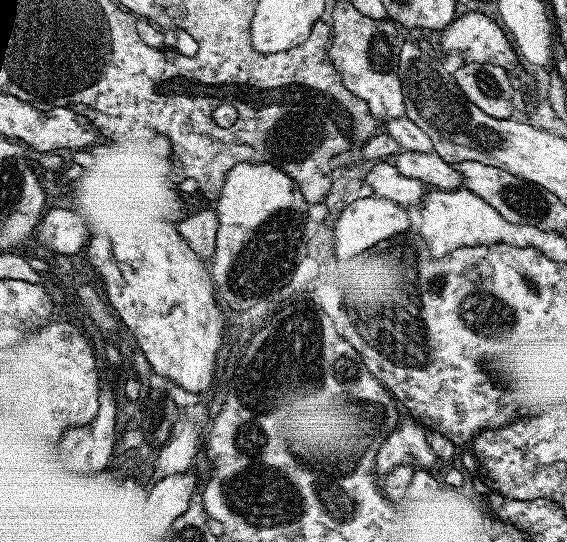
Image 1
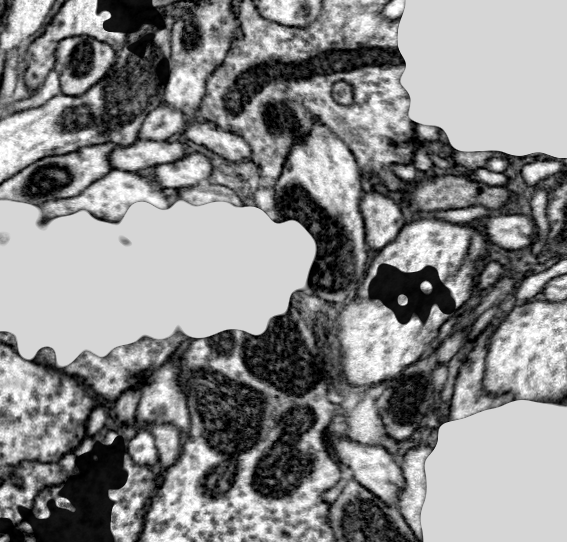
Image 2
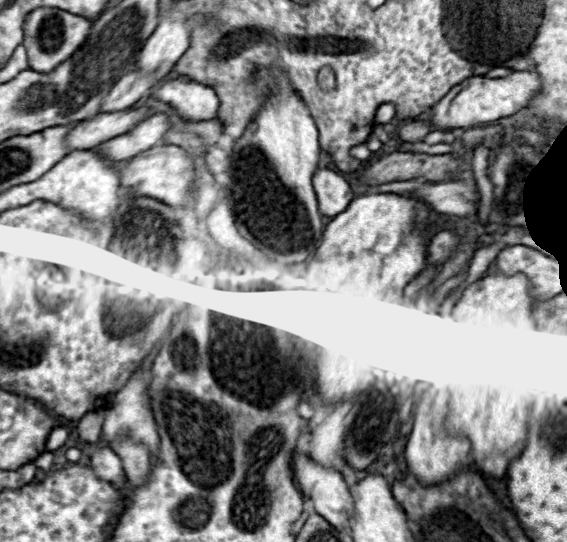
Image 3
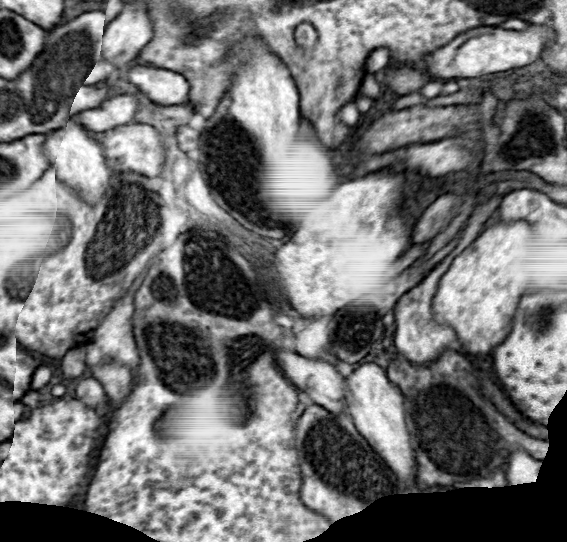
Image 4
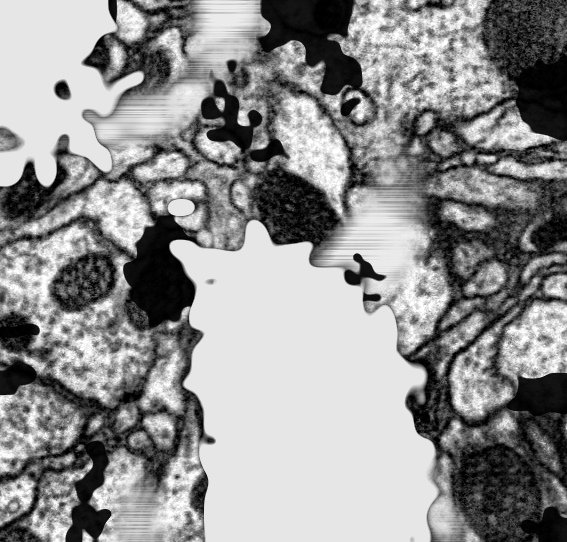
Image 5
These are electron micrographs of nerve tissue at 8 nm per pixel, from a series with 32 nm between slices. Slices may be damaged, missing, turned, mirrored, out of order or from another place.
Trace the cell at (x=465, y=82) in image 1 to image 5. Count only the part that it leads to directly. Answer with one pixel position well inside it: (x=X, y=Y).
(x=96, y=59)

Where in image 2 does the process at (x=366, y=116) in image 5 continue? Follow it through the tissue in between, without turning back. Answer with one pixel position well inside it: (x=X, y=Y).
(x=343, y=92)

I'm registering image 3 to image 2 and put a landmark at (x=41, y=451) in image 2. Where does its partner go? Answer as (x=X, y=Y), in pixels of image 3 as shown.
(x=1, y=461)

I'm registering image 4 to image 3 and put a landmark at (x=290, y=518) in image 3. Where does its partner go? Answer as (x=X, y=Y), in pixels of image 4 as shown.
(x=285, y=409)

